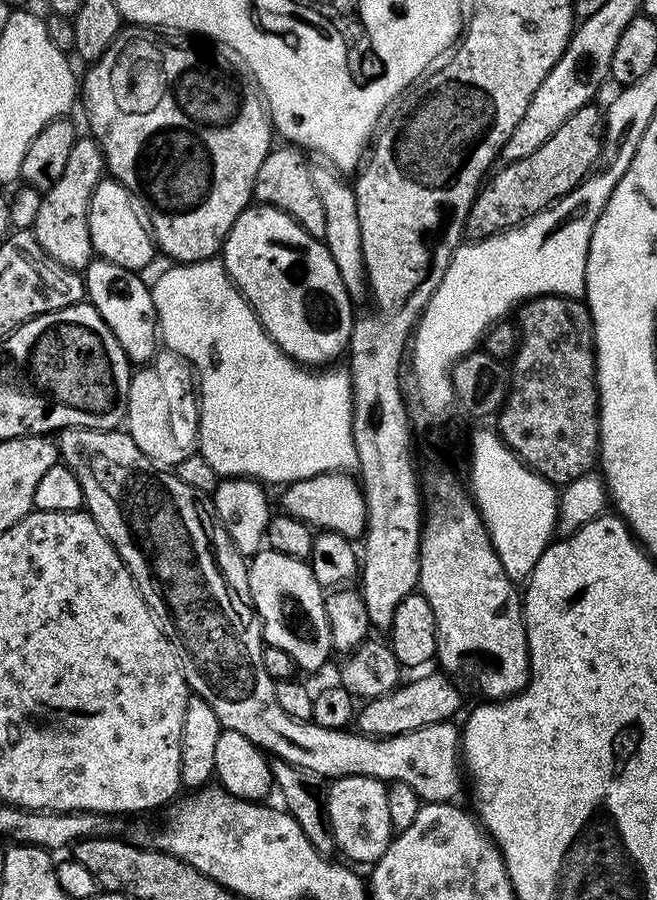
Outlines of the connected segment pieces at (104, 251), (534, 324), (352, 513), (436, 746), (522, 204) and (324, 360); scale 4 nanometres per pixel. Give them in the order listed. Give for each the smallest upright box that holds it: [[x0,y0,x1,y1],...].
[[88,178,158,273],[495,296,600,486],[280,472,368,538],[58,428,462,804],[465,103,604,241],[222,206,354,366]]

